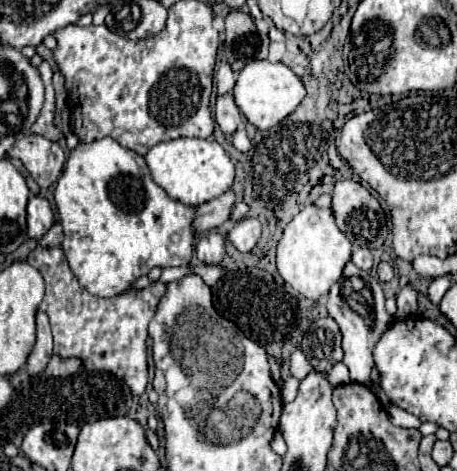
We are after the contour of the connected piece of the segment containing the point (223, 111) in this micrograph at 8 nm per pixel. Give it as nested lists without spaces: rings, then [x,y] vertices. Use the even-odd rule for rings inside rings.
[[[219,96],[215,102],[215,120],[225,136],[233,136],[239,122],[241,122],[241,112],[233,100],[233,96]]]

